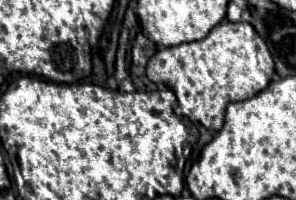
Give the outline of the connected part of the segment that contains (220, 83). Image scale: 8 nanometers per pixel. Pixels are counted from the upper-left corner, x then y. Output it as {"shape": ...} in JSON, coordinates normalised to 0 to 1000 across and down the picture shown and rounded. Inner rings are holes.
{"shape":[[[747,105],[679,205],[611,215],[530,255],[497,315],[497,385],[564,425],[598,475],[598,565],[733,665],[753,635],[760,535],[889,455],[929,365],[902,215],[841,115]]]}

